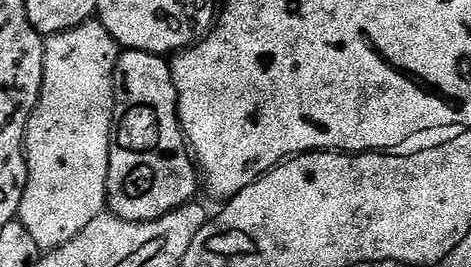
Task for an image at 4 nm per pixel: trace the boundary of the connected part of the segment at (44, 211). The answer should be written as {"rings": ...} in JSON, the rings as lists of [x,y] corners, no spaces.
{"rings":[[[93,19],[74,27],[70,31],[53,33],[44,42],[44,78],[42,79],[42,91],[36,104],[36,110],[28,120],[28,133],[24,137],[24,152],[28,155],[28,182],[22,195],[22,203],[18,219],[34,235],[34,243],[38,243],[41,251],[51,251],[70,243],[78,236],[94,219],[98,219],[100,213],[105,212],[108,203],[108,168],[110,167],[110,151],[114,136],[114,114],[116,111],[116,64],[122,50],[116,41],[106,31],[106,27],[98,19]]]}

